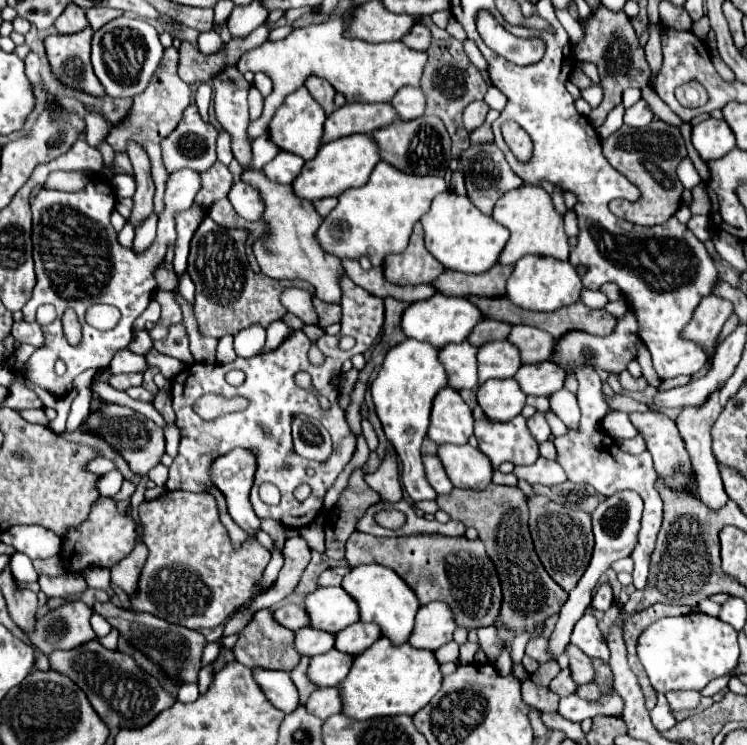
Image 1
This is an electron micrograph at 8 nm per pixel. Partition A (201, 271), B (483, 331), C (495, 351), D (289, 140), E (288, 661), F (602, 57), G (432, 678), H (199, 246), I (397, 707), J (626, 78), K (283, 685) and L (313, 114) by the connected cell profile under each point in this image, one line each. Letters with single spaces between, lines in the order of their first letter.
A H
B
C
D L
E
F J
G I
K

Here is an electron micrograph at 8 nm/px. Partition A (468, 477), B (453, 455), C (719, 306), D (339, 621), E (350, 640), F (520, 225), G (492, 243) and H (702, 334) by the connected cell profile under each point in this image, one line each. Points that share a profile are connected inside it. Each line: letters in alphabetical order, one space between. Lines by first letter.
A B
C H
D
E
F
G

